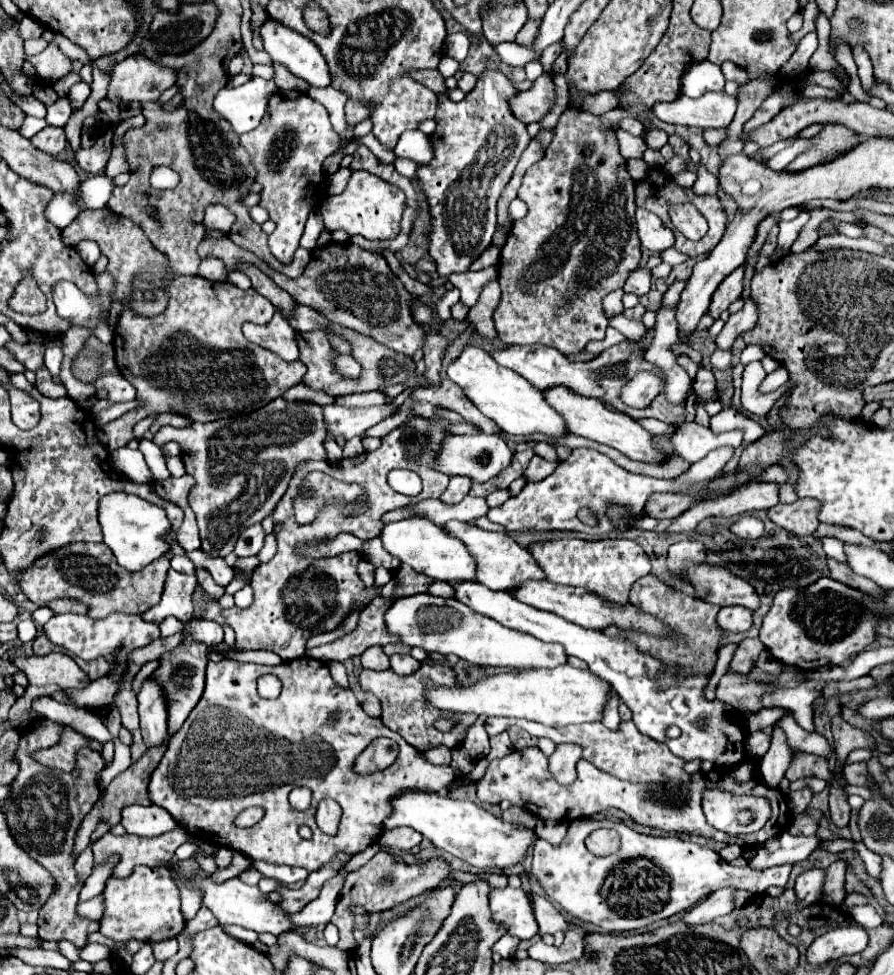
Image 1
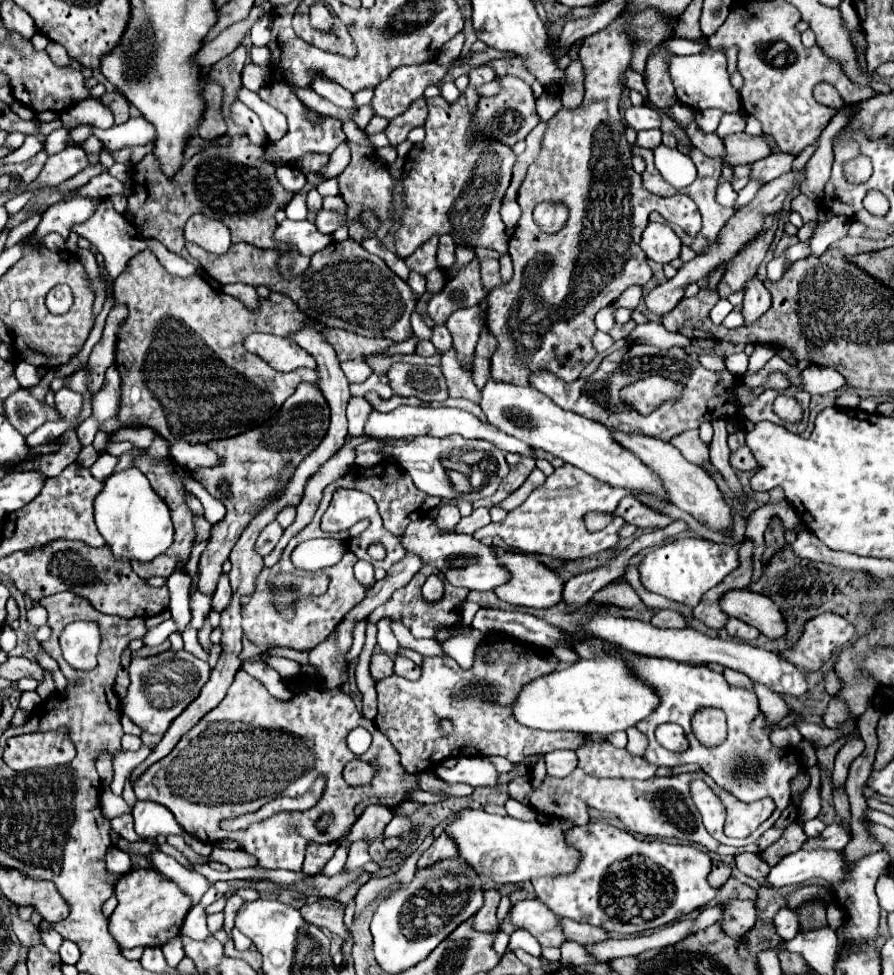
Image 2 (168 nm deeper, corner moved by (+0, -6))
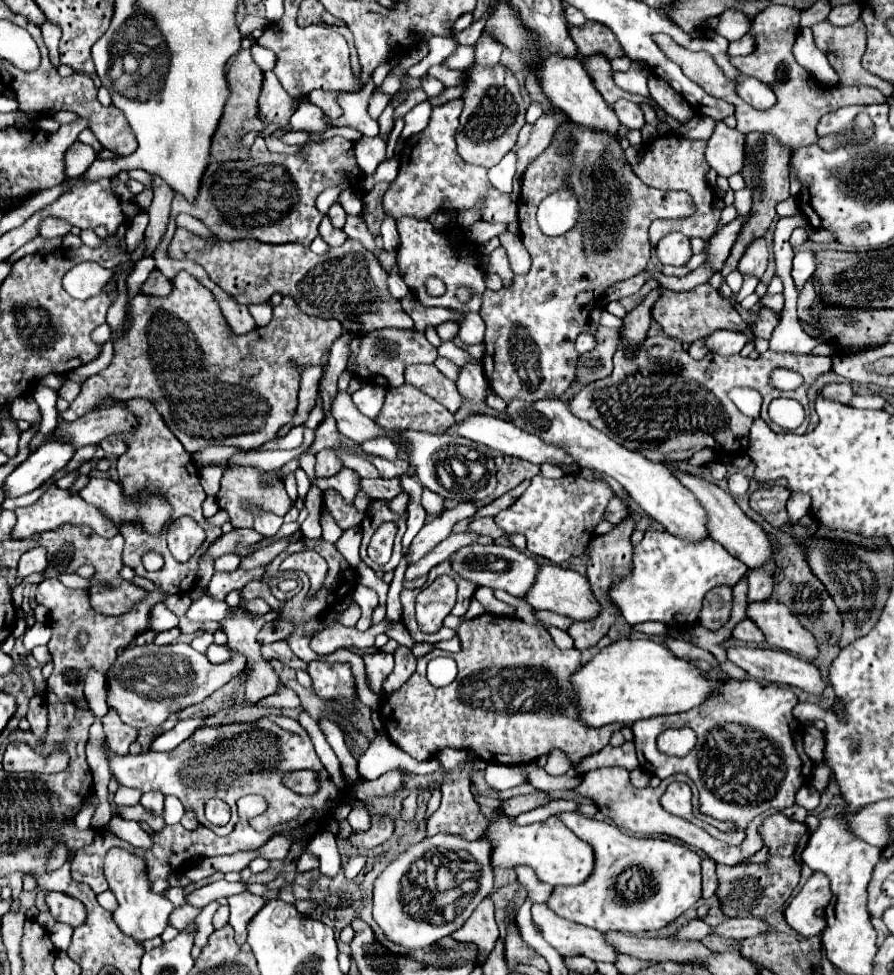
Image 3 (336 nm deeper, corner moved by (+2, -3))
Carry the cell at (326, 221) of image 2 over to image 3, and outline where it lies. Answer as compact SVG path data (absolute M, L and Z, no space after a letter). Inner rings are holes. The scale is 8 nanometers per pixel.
M323 217L321 225L319 225L319 235L323 237L323 241L325 241L329 247L337 247L337 245L342 245L347 238L347 235L343 236L342 230L339 231L334 229L331 221L329 221L327 217Z

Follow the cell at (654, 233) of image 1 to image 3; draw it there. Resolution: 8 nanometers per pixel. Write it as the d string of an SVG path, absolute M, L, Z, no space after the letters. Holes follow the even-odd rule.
M669 233L669 237L663 237L657 245L657 255L663 265L675 265L685 267L693 255L691 243L683 233Z

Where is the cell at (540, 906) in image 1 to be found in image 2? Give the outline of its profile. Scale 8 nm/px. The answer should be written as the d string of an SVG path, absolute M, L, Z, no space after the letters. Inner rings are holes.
M561 918L559 920L561 930L565 934L567 940L571 942L579 942L579 944L589 944L589 942L599 942L609 938L607 932L603 932L603 928L591 926L591 924L583 924L583 922L575 922L571 918Z

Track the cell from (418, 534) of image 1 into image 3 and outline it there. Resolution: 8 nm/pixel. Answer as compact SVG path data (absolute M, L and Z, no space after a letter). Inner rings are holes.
M473 543L467 545L463 549L459 549L457 553L453 553L449 557L449 561L453 563L453 569L457 569L457 573L473 583L477 583L479 587L489 587L489 589L503 589L513 597L525 599L527 591L533 587L535 577L539 573L539 565L535 559L531 559L527 553L515 549L515 547L503 547L497 543L491 543L487 547Z

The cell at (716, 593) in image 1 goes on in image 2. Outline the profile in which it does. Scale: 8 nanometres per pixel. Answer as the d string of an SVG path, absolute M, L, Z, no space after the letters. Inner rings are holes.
M747 588L729 590L719 598L719 606L727 616L739 618L755 626L761 634L765 634L771 640L781 638L787 632L779 606L775 606L771 598L763 594L751 592Z

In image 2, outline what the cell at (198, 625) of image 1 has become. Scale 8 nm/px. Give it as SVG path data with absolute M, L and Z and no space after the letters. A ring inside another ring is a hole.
M243 660L241 668L245 672L249 672L251 676L259 678L267 686L269 694L273 694L275 698L281 698L281 700L289 700L291 698L291 690L281 682L281 676L273 668L269 668L267 664L255 662L255 660Z

